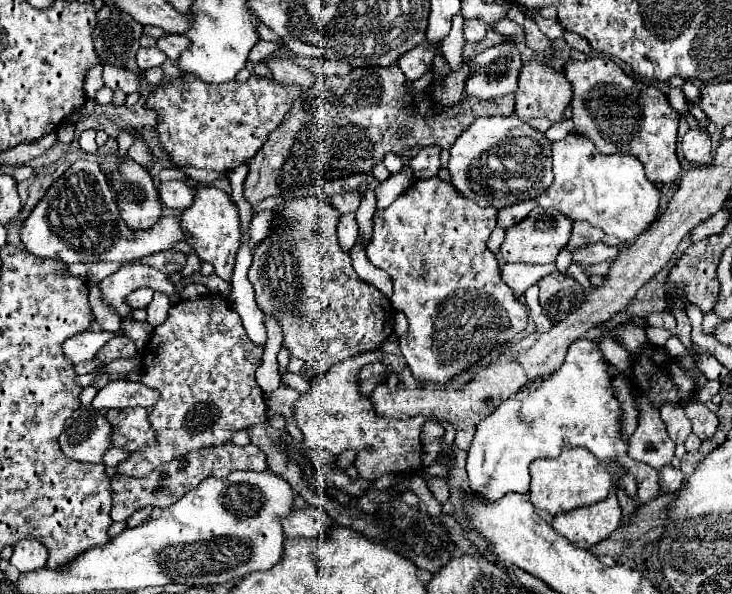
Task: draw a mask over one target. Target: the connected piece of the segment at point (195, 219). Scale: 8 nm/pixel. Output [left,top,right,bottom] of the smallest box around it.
[182,187,242,281]

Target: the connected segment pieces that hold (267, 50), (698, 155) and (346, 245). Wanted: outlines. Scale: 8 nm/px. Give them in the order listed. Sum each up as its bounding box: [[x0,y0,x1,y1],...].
[[248,41,280,61],[682,129,712,165],[336,213,358,251]]

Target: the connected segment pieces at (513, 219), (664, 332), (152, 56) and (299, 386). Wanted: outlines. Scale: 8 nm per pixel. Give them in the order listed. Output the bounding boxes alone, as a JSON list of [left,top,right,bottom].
[[498,201,536,229],[646,327,672,346],[136,47,166,71],[283,370,310,393]]

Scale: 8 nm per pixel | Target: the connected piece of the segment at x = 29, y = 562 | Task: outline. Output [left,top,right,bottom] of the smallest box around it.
[10,539,48,573]

